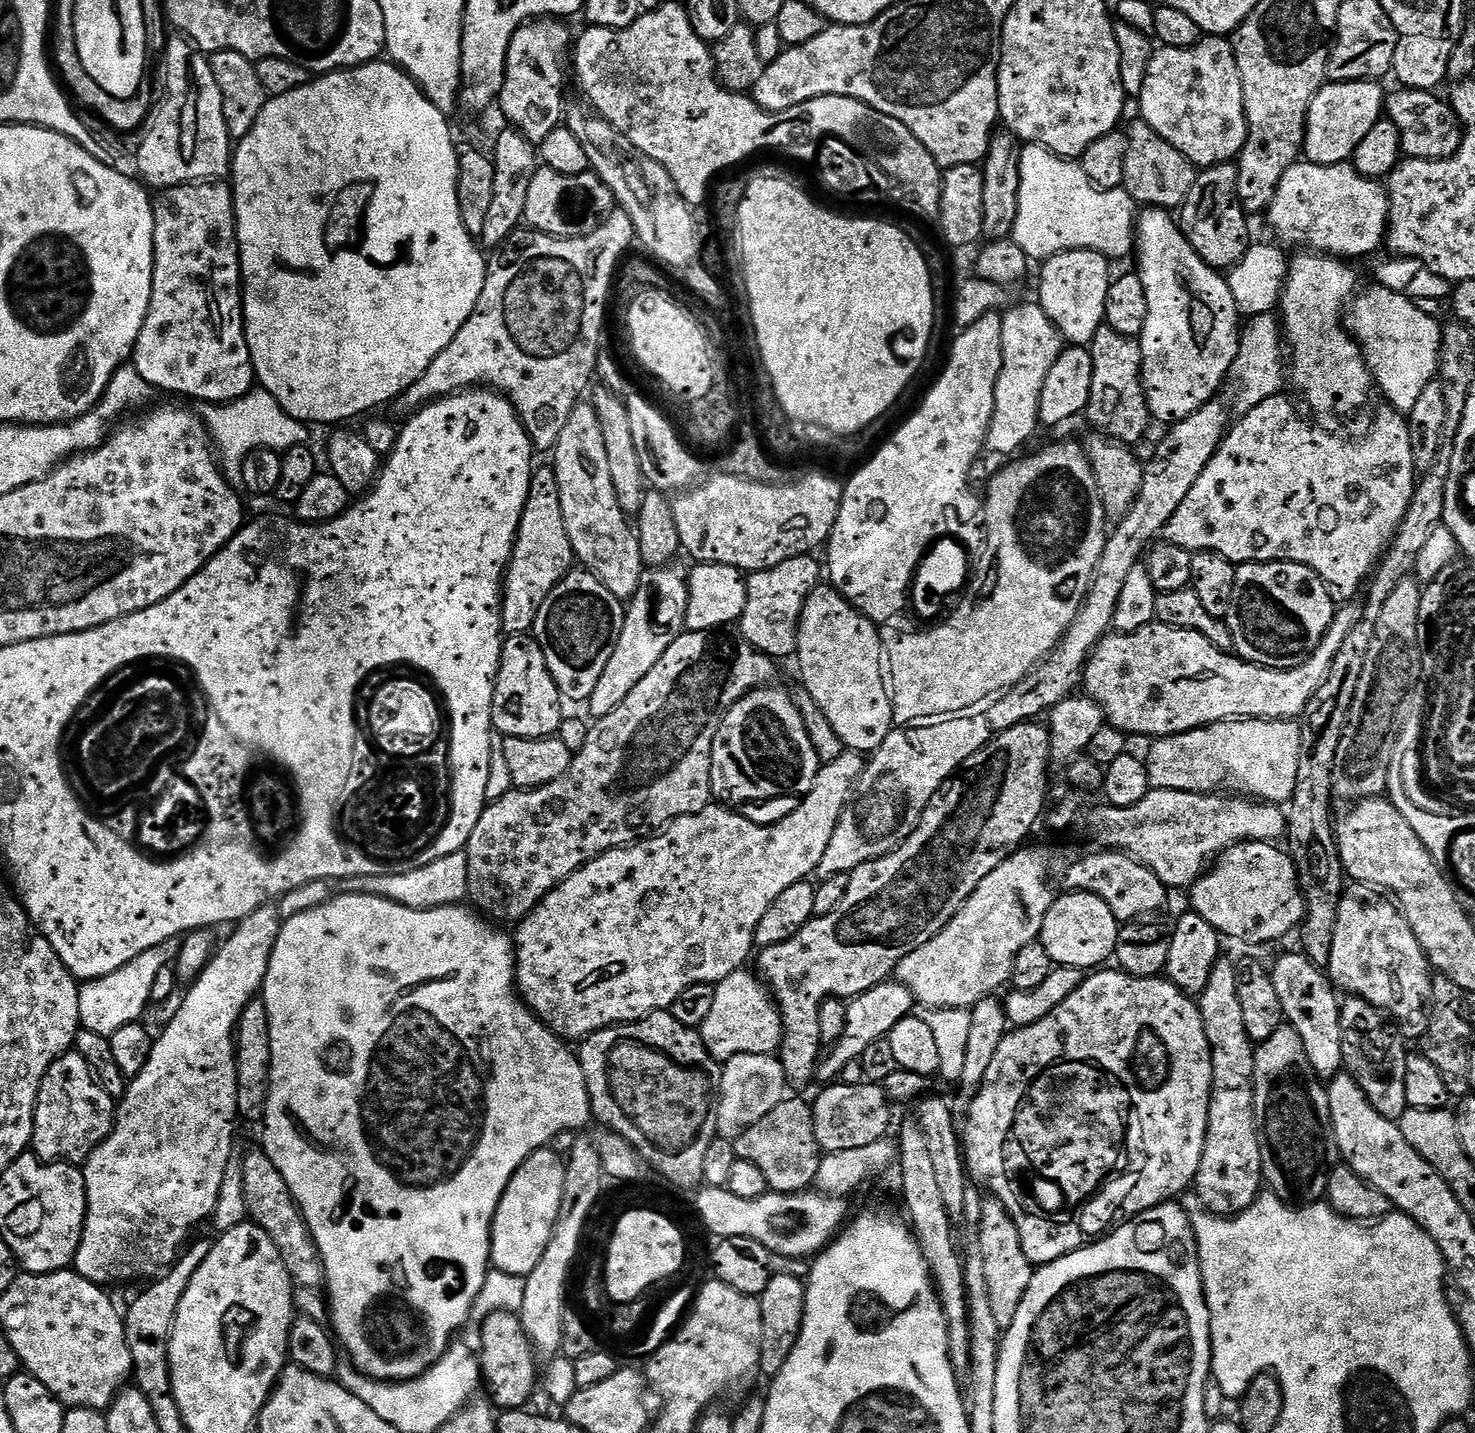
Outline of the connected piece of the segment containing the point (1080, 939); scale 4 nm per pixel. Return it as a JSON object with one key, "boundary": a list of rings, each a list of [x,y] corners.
{"boundary":[[[1071,890],[1057,895],[1050,910],[1042,922],[1038,942],[1046,946],[1053,965],[1065,968],[1074,966],[1085,970],[1096,970],[1116,955],[1116,943],[1122,927],[1121,921],[1114,918],[1110,906],[1092,892],[1074,892]]]}

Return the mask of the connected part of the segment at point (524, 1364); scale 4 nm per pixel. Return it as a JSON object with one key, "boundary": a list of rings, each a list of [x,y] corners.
{"boundary":[[[496,1312],[494,1315],[490,1315],[485,1319],[480,1325],[480,1348],[478,1344],[478,1355],[480,1357],[480,1366],[482,1369],[482,1380],[483,1383],[492,1390],[492,1393],[490,1393],[490,1398],[492,1402],[496,1405],[497,1409],[500,1410],[520,1410],[525,1407],[524,1404],[527,1402],[528,1399],[532,1396],[532,1391],[537,1391],[538,1388],[538,1382],[536,1386],[536,1360],[538,1361],[538,1353],[535,1348],[532,1346],[532,1340],[530,1337],[526,1334],[526,1330],[524,1329],[524,1326],[522,1322],[520,1321],[519,1315],[514,1312]]]}

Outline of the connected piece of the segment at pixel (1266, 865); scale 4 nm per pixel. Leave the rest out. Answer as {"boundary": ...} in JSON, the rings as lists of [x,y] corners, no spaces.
{"boundary":[[[1248,840],[1244,844],[1235,844],[1227,848],[1204,875],[1196,879],[1190,889],[1192,895],[1191,911],[1197,912],[1221,937],[1241,940],[1244,944],[1268,944],[1271,940],[1280,940],[1297,931],[1306,915],[1304,889],[1300,886],[1300,876],[1296,864],[1283,847],[1267,840]]]}

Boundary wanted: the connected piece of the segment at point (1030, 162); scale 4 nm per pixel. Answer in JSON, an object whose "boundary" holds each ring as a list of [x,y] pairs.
{"boundary":[[[1024,144],[1020,149],[1017,196],[1016,221],[1010,238],[1022,246],[1029,258],[1047,258],[1079,248],[1088,248],[1113,261],[1133,255],[1136,201],[1123,187],[1107,191],[1095,188],[1075,159],[1057,156],[1040,144]]]}

